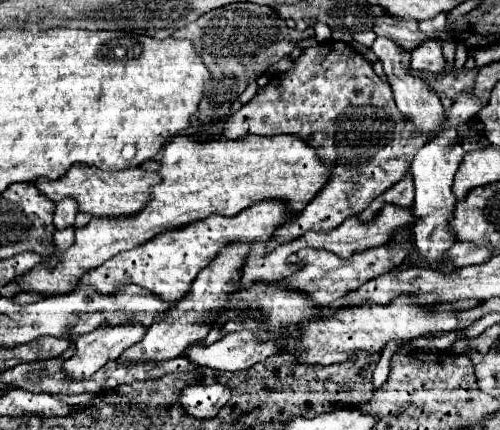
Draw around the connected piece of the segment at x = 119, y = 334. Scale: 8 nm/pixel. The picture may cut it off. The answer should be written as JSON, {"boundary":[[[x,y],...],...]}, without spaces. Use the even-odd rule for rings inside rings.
{"boundary":[[[120,325],[118,329],[102,327],[96,329],[94,333],[78,337],[76,355],[62,361],[62,371],[66,379],[70,381],[88,379],[108,361],[114,361],[114,357],[118,357],[122,349],[136,345],[142,339],[142,333],[146,333],[142,325]]]}

